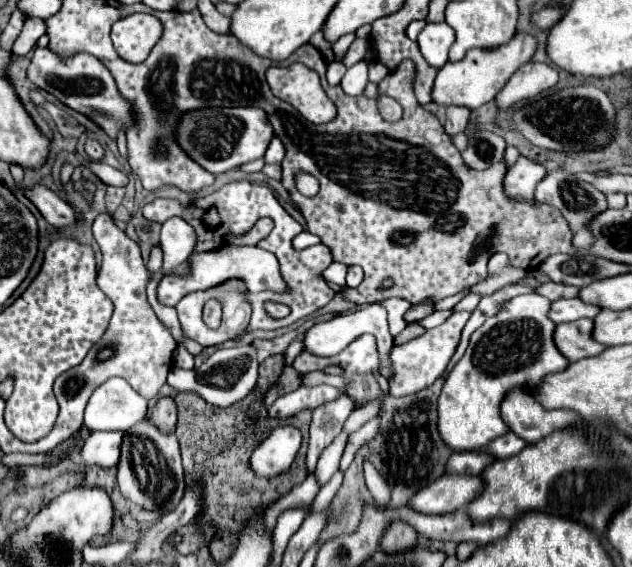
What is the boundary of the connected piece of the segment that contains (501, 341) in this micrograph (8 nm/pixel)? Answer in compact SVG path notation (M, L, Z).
M530 293L504 303L502 311L472 337L464 357L452 367L438 399L438 431L448 447L454 451L474 451L486 447L510 429L502 421L500 403L514 389L534 393L546 375L564 371L568 359L562 357L554 343L556 323L548 317L550 299Z

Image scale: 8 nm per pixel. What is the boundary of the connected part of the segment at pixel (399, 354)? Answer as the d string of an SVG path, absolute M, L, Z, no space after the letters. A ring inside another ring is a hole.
M458 311L444 325L440 325L436 329L428 329L424 335L416 337L404 345L392 347L390 359L392 359L392 367L394 367L394 377L390 379L391 396L402 397L402 395L422 391L422 389L430 387L446 371L446 367L460 343L460 333L462 333L466 321L470 319L470 315L472 315L472 311Z

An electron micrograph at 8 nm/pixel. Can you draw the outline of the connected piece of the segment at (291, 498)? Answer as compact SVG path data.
M310 473L306 477L306 483L294 487L288 495L284 495L282 499L278 499L274 505L268 507L268 511L266 511L266 525L268 525L268 529L274 529L276 515L280 515L284 511L284 507L292 507L296 503L312 501L314 495L318 495L318 491L320 491L320 485L318 485L318 479L316 479L316 473Z

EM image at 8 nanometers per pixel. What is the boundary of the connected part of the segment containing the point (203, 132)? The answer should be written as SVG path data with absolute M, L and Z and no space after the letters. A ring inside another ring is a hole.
M232 107L232 109L200 109L182 117L178 127L180 147L206 171L220 175L232 167L244 165L262 157L274 135L268 115L260 107Z

